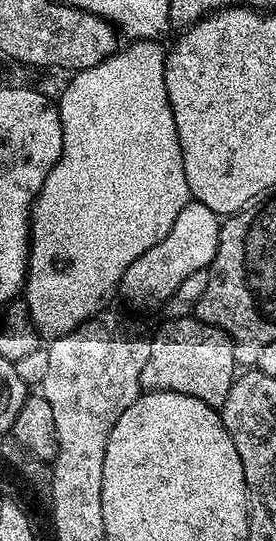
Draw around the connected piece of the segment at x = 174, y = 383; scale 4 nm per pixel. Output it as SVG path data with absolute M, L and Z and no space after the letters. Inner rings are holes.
M197 317L166 319L163 324L150 340L148 361L144 373L140 373L142 391L184 393L221 409L236 378L234 346L230 338L218 327L203 323Z

